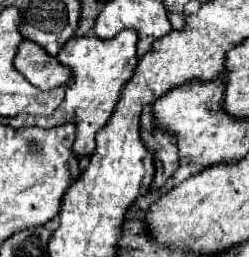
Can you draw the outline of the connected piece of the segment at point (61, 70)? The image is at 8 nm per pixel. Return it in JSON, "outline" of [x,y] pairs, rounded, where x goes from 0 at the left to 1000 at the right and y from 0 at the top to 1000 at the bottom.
{"outline":[[[112,152],[80,175],[64,214],[64,268],[169,354],[201,354],[209,339],[289,307],[289,276],[265,253],[249,253],[225,222],[193,214],[161,175]]]}

